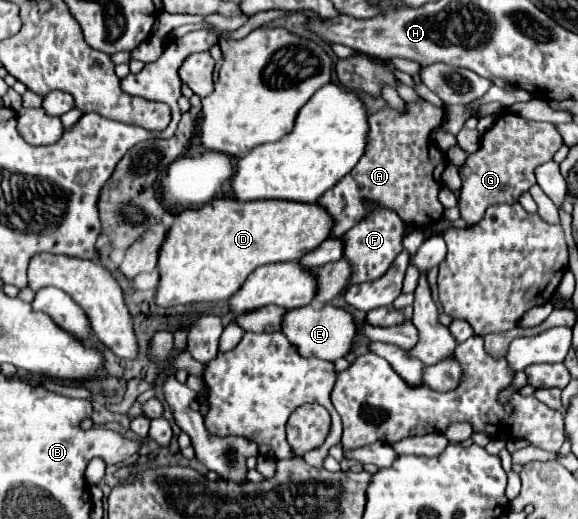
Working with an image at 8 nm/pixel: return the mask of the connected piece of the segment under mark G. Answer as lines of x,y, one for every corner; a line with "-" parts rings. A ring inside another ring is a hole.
504,112
496,118
496,124
480,138
480,148
468,156
460,168
462,190
458,200
460,218
468,226
478,224
484,218
484,212
492,204
514,204
520,194
528,192
534,184
534,168
552,160
552,156
562,146
562,136
550,122
526,120
514,112

